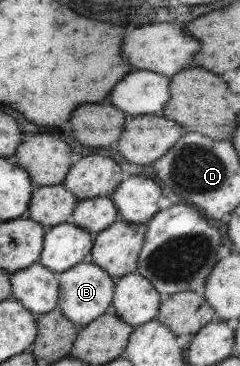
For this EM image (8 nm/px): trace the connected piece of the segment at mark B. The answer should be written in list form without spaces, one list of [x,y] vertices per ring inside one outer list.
[[[94,262],[76,263],[75,266],[69,267],[66,271],[56,274],[56,278],[58,283],[57,309],[75,326],[85,326],[99,315],[104,314],[104,311],[110,307],[114,279]]]

